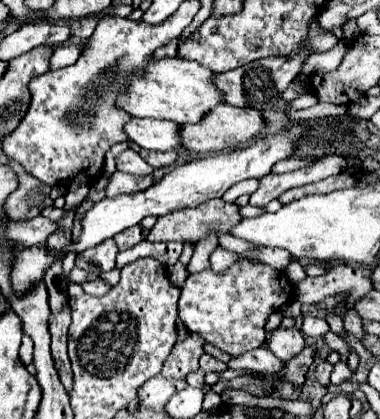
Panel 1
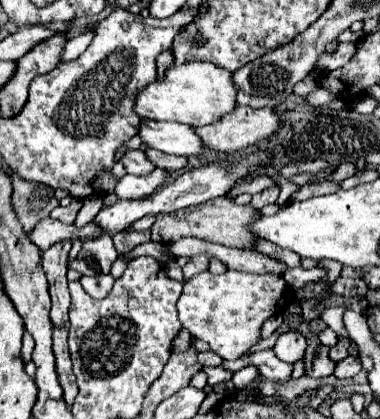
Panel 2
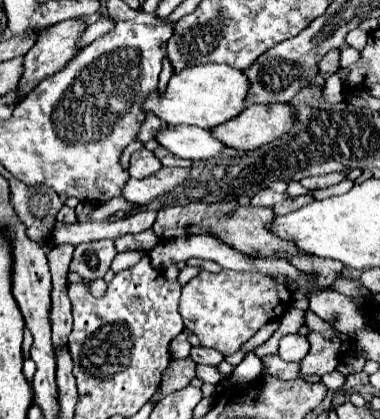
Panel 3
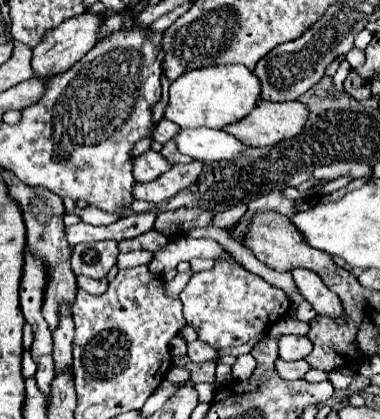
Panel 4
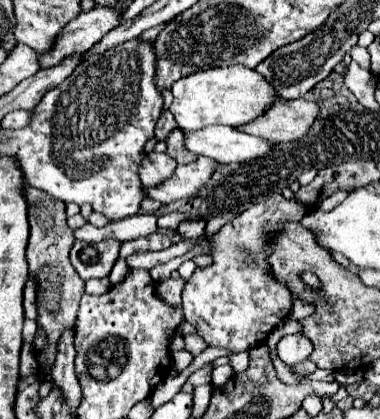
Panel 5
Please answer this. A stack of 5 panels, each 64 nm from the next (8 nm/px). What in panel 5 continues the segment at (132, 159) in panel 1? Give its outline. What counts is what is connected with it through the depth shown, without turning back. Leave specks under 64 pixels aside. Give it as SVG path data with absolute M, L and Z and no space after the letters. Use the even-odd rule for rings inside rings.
M150 152L144 158L144 164L140 166L140 180L146 188L158 186L162 182L166 182L174 170L176 170L176 160L170 158L168 154L158 154L158 152Z

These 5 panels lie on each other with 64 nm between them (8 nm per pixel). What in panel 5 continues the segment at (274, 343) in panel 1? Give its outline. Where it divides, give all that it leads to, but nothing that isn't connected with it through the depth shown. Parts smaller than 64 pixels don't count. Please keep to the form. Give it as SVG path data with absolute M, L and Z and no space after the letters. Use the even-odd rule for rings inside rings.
M294 334L294 336L284 336L278 342L278 358L284 364L300 364L308 360L312 354L312 342L304 334Z

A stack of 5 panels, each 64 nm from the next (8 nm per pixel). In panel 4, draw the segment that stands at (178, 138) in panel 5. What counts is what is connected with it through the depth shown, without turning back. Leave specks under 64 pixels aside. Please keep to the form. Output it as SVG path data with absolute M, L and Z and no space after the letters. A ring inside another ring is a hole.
M174 138L168 140L168 142L164 144L164 148L162 148L162 156L166 156L172 164L190 164L190 162L192 162L190 156L180 154L180 150L176 148L176 140L174 140Z

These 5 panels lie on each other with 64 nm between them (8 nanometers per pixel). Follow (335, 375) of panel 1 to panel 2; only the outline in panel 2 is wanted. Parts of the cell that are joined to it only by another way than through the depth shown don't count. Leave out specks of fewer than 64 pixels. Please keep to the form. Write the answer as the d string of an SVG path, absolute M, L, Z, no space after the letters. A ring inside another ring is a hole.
M346 356L344 360L340 360L340 362L336 364L334 374L336 374L338 378L352 378L352 376L356 376L360 370L362 370L362 362L360 362L360 358Z

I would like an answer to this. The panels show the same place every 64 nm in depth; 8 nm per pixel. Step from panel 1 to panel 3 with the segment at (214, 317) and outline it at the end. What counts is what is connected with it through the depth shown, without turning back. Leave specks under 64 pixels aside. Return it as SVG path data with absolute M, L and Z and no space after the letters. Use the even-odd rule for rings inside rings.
M220 270L218 274L200 272L182 288L180 316L204 346L216 348L226 356L234 354L264 324L280 320L288 304L292 304L292 292L274 284L274 280L264 274L236 270Z

